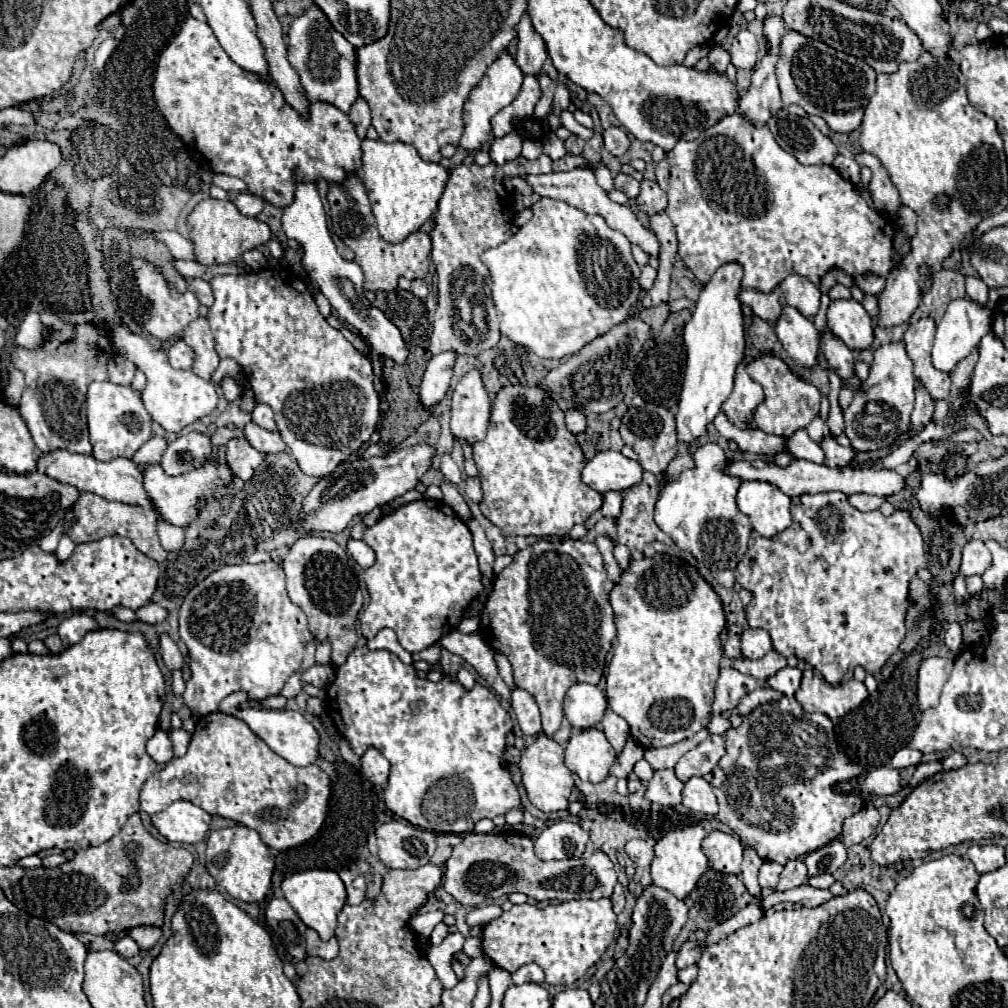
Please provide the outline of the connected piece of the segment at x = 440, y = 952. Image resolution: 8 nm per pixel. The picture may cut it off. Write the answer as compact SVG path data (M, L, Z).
M456 932L456 934L450 934L440 946L428 946L426 958L436 968L436 974L445 990L453 988L458 982L451 966L451 959L454 952L462 950L462 942L464 942L462 934Z

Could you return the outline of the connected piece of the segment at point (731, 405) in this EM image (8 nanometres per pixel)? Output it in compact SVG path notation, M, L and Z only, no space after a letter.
M740 362L736 368L736 384L730 394L730 398L722 404L722 412L728 416L730 424L734 424L740 430L752 428L752 416L758 408L758 404L764 402L764 390L762 386L748 376L746 370L748 362Z

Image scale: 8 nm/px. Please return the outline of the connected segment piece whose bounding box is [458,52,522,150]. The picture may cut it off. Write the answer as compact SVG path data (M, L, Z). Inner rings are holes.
M504 52L500 54L500 58L488 68L486 76L482 78L482 82L478 84L478 88L470 94L470 100L466 104L466 112L464 112L464 120L466 120L466 128L464 128L464 134L460 138L460 148L466 148L466 150L478 150L486 140L488 140L488 134L490 134L490 118L502 110L504 106L508 106L516 94L520 92L520 86L522 86L522 72L520 68L516 66L514 58Z

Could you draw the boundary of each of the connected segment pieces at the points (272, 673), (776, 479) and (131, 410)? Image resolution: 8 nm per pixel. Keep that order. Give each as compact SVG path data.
M236 564L212 572L204 582L188 592L180 608L180 638L188 646L192 660L192 678L186 682L186 692L182 694L184 704L192 712L206 716L218 710L220 700L238 690L244 690L252 700L278 696L286 680L300 670L308 634L308 618L288 600L286 576L280 564Z
M734 460L728 468L728 474L740 476L742 480L764 480L774 486L778 486L784 494L790 498L802 496L802 494L820 494L820 492L830 492L830 490L840 490L846 496L852 494L872 494L872 496L890 496L896 494L904 488L904 478L896 474L894 470L876 470L876 468L828 468L824 464L814 464L808 460L794 460L790 466L780 468L772 462L756 460L756 462L746 462L746 460Z
M108 380L92 382L86 394L86 410L92 456L96 460L110 462L114 458L132 458L134 452L152 438L152 418L140 400L140 392L130 386L118 386Z

